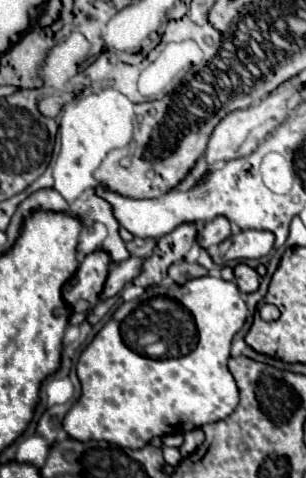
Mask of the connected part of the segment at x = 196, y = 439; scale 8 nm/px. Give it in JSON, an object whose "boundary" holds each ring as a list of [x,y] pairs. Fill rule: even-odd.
{"boundary":[[[197,428],[197,430],[191,430],[191,432],[187,432],[185,434],[185,442],[181,444],[181,454],[183,456],[187,456],[187,454],[191,454],[197,446],[201,446],[203,444],[203,440],[205,440],[205,434],[203,434],[203,430],[201,428]]]}

